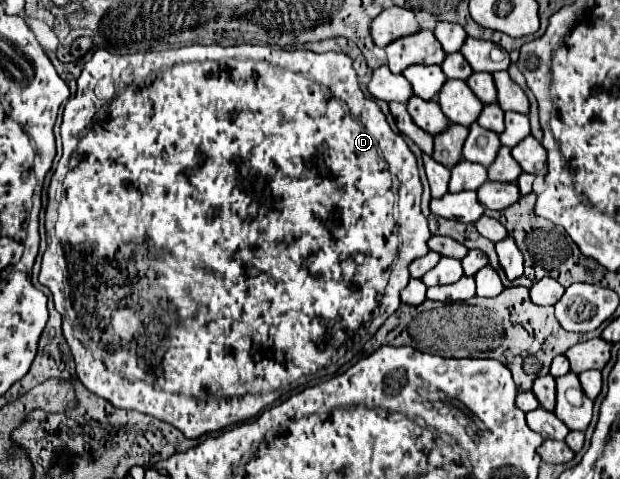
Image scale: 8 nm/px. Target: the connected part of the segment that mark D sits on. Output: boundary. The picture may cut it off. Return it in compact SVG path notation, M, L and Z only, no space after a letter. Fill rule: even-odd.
M190 45L134 55L96 51L84 65L76 97L66 103L60 135L64 153L58 163L60 171L54 173L48 188L45 213L48 246L38 281L52 291L56 309L62 315L62 331L74 355L78 379L82 379L88 391L114 403L114 407L148 413L174 425L190 439L256 417L272 403L276 391L292 383L334 373L342 357L354 349L362 331L376 317L384 323L400 307L400 291L410 281L408 265L430 251L426 241L432 235L420 211L422 183L416 179L416 157L406 141L390 129L380 107L362 93L352 59L344 53L284 51L268 45ZM106 75L114 79L116 93L112 101L102 105L94 95L94 83ZM112 211L128 211L124 227L116 223ZM58 265L64 269L64 285L58 283L60 277L54 273Z

